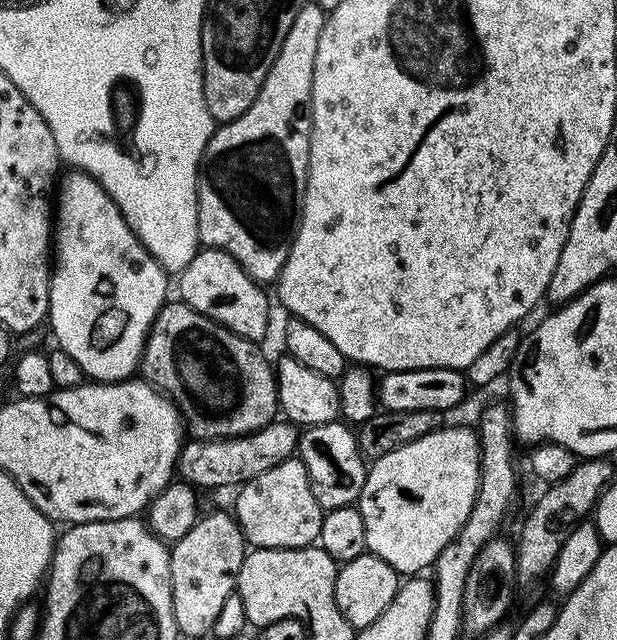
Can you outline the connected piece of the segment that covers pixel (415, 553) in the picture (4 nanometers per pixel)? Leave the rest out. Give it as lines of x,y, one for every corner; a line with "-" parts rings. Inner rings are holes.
445,425
440,427
434,433
426,433
426,437
418,437
418,441
410,441
406,445
402,445
398,449
394,449
390,453
386,453
382,457
371,460
368,476
364,482
364,488
358,500
358,506
362,513
362,522
366,525
366,545
368,551
373,555
382,557
382,561
386,561
386,565
390,565
396,570
396,574
401,577
416,577
435,564
438,553
442,553
442,549
446,549
446,545
450,545
450,541
454,541
454,537
462,529
462,525
466,525
466,517
470,517
470,509
474,509
474,501
478,493
478,485
480,484
480,437
475,430
472,431
468,427
451,427

